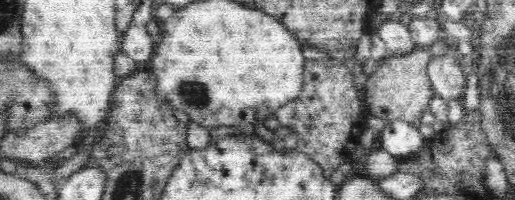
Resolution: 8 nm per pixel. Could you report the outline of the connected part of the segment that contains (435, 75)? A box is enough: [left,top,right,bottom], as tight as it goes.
[427,53,465,102]

